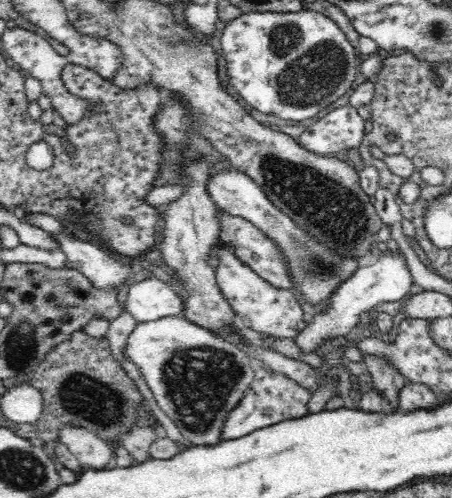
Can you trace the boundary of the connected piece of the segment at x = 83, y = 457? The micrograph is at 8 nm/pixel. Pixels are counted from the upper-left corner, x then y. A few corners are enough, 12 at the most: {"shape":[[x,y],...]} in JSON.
{"shape":[[64,424],[56,440],[83,468],[104,469],[114,446],[92,431]]}

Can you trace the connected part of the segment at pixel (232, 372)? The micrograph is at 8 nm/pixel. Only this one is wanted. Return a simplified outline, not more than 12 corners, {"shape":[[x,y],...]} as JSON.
{"shape":[[179,315],[122,350],[194,445],[220,441],[248,354]]}

